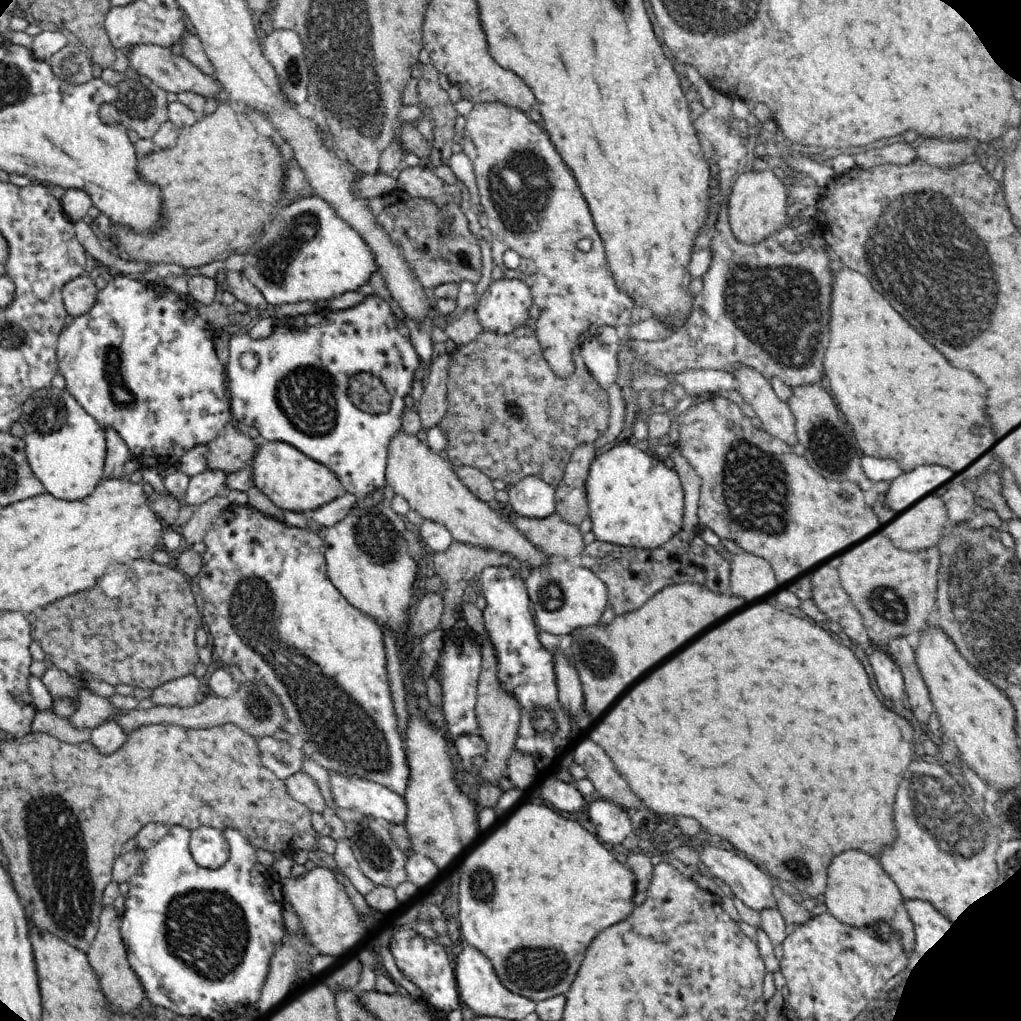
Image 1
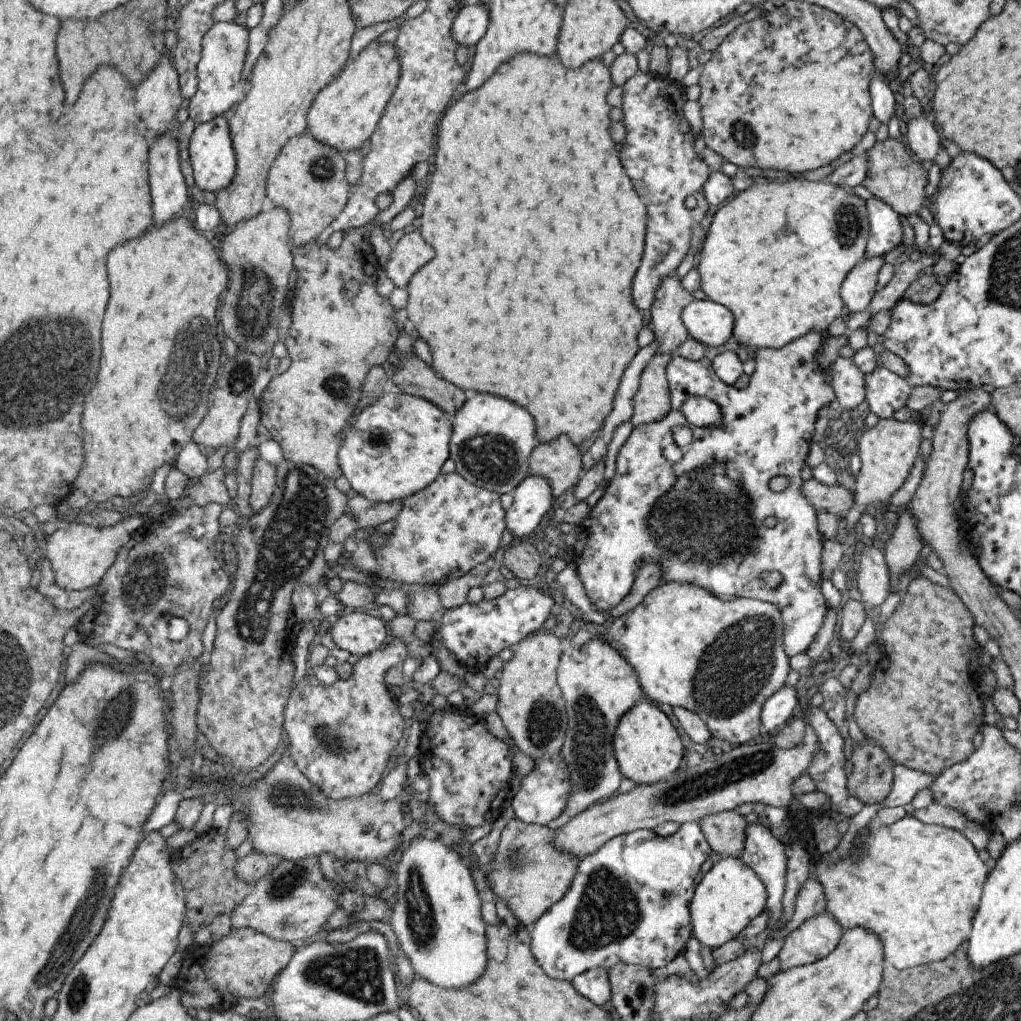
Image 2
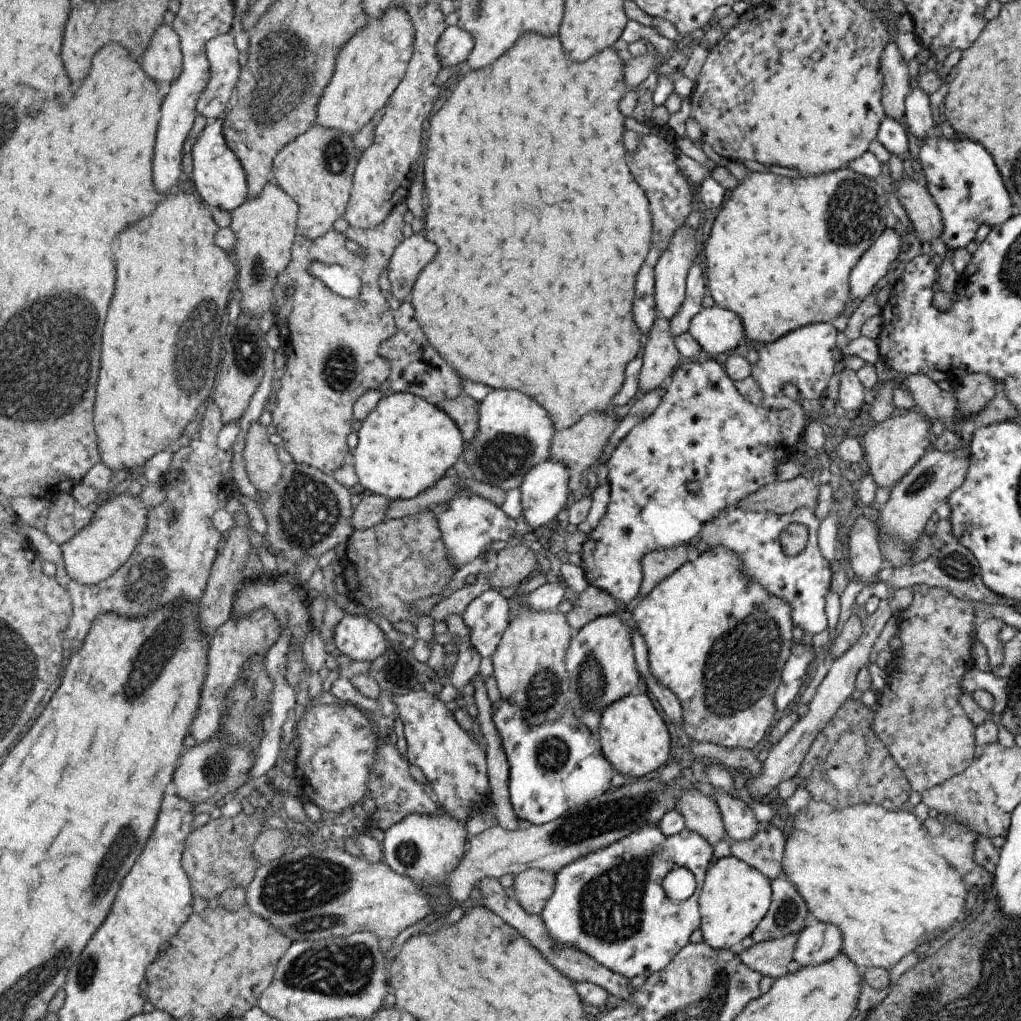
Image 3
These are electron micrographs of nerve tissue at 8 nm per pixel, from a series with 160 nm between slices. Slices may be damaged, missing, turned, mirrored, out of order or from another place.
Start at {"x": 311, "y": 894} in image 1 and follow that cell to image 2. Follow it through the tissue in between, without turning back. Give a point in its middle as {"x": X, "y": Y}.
{"x": 886, "y": 452}

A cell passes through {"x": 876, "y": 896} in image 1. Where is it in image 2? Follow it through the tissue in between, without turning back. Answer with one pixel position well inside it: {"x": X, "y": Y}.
{"x": 591, "y": 22}

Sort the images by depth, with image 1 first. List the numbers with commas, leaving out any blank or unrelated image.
1, 3, 2

